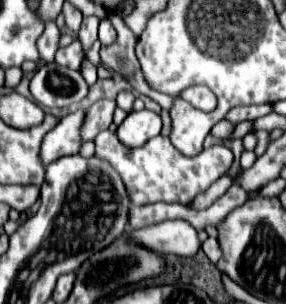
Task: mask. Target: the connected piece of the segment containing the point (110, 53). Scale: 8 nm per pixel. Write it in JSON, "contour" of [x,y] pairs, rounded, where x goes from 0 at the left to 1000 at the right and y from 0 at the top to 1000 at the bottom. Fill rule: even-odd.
{"contour":[[[381,53],[381,72],[395,72],[395,92],[409,99],[409,138],[388,145],[388,151],[353,151],[360,217],[423,243],[479,303],[542,329],[570,362],[598,362],[605,322],[591,322],[577,309],[556,309],[549,296],[507,283],[500,237],[486,224],[486,197],[472,191],[479,118],[458,99],[444,99],[444,86],[430,79],[430,66],[416,53]]]}

